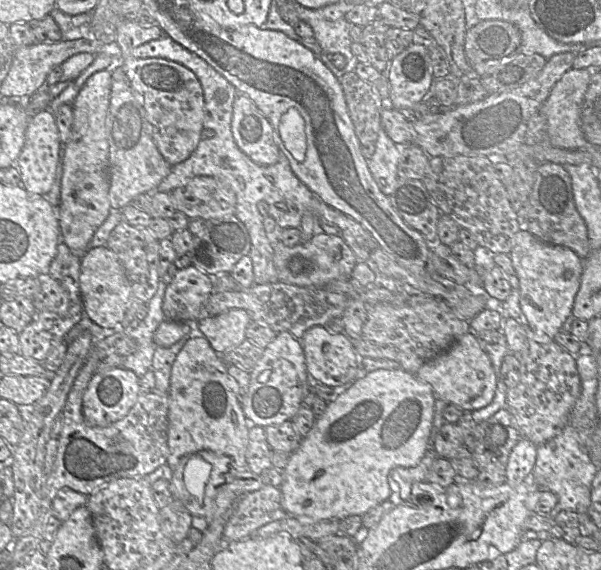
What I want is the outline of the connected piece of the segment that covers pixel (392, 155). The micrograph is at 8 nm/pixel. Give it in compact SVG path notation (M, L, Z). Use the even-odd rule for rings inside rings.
M383 128L375 145L376 150L368 160L368 167L382 193L390 196L398 181L398 164L402 147L394 143Z

